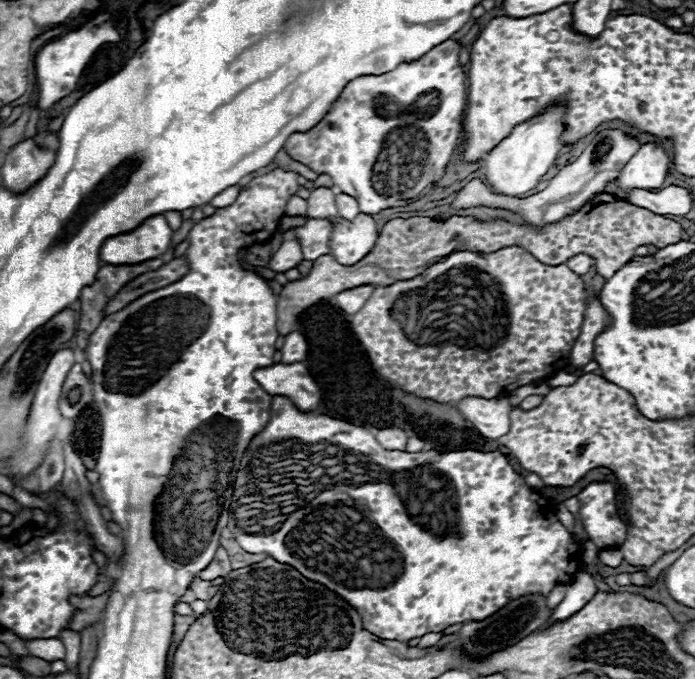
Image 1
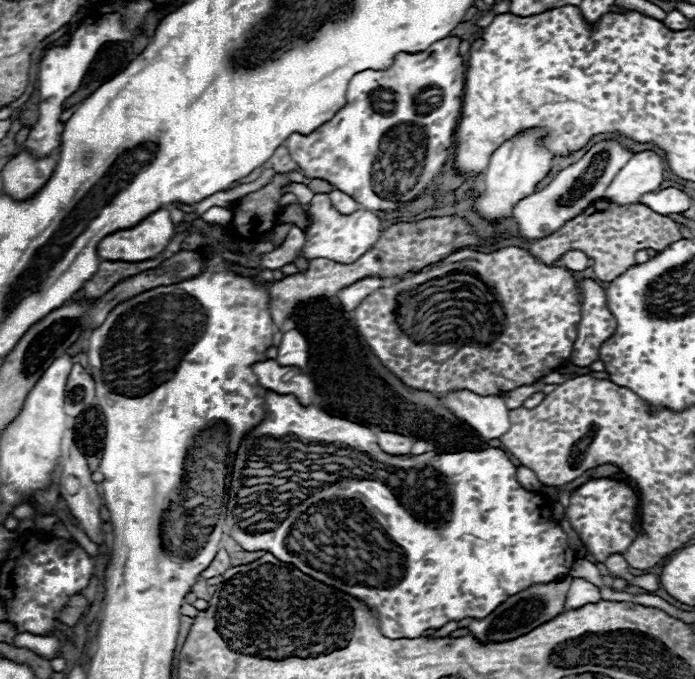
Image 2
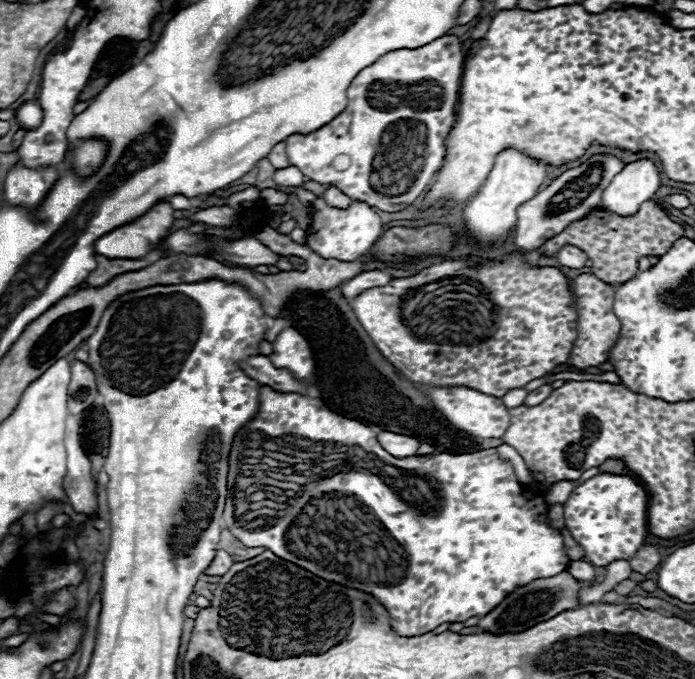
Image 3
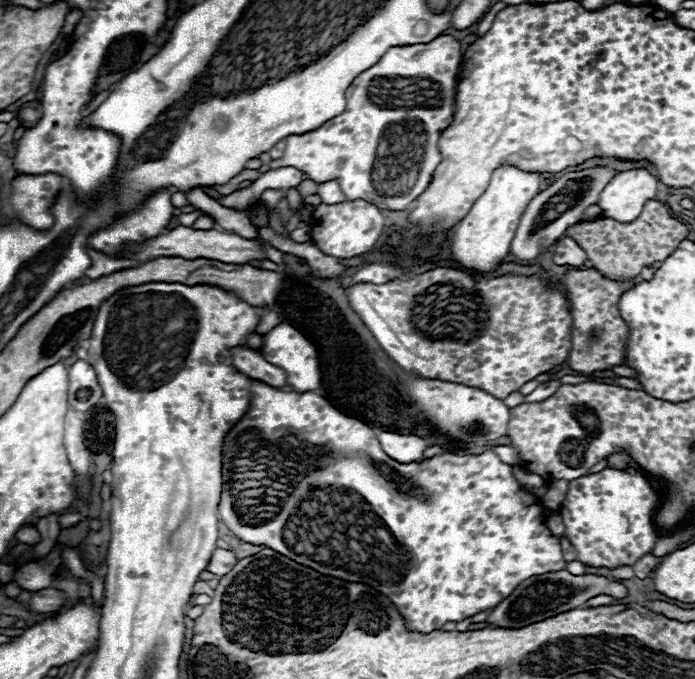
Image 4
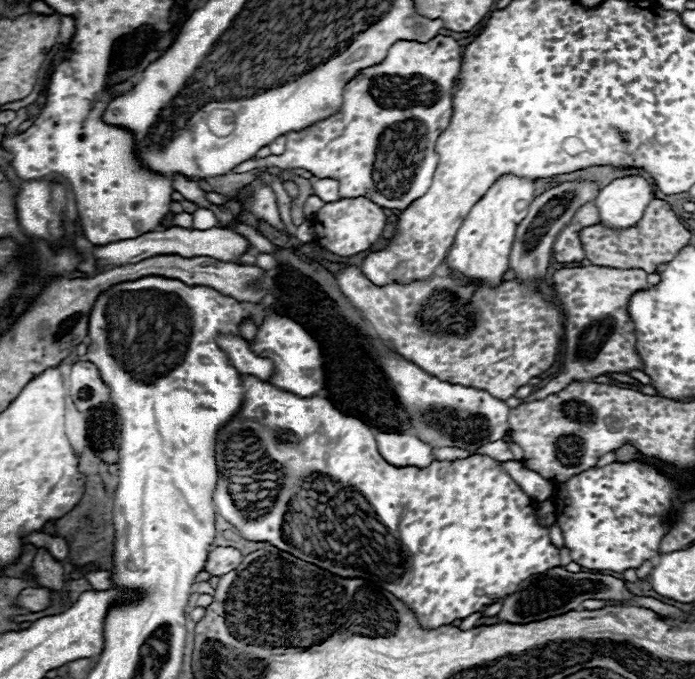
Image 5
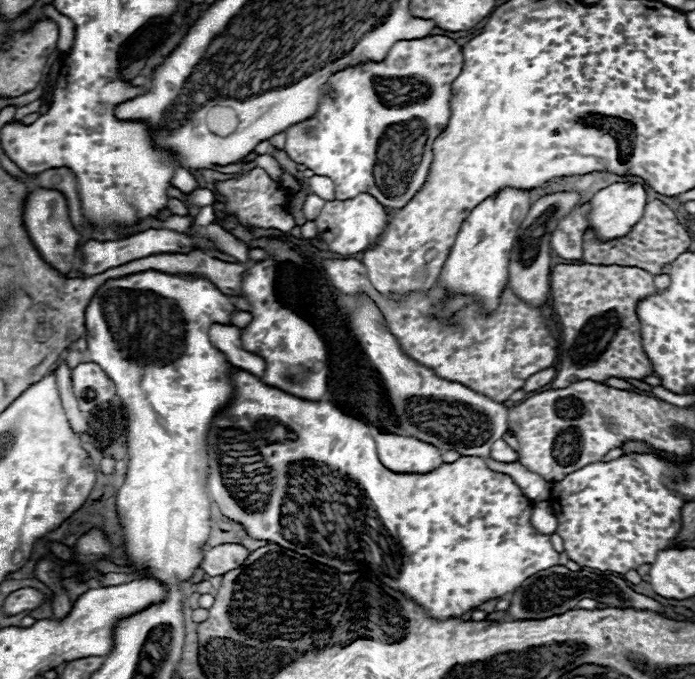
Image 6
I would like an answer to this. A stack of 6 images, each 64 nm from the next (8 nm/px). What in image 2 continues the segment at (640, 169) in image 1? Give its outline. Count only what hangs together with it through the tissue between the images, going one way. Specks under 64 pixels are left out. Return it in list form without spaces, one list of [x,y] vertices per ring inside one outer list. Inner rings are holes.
[[[640,152],[630,158],[630,162],[616,174],[612,184],[606,188],[604,198],[618,204],[638,204],[642,194],[656,192],[664,180],[662,158],[654,152]]]

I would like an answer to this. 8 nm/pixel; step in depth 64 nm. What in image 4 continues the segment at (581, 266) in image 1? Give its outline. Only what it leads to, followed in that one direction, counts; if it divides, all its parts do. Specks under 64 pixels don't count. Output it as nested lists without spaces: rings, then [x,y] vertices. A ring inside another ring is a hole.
[[[564,236],[556,246],[554,246],[554,262],[556,264],[568,264],[568,266],[582,266],[586,262],[586,252],[578,246],[576,240],[570,236]]]

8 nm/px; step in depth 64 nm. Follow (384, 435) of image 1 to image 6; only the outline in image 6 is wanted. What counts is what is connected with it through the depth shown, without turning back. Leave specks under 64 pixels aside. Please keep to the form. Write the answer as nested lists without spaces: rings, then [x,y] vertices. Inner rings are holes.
[[[374,434],[380,462],[398,474],[428,474],[444,464],[442,452],[412,436]]]

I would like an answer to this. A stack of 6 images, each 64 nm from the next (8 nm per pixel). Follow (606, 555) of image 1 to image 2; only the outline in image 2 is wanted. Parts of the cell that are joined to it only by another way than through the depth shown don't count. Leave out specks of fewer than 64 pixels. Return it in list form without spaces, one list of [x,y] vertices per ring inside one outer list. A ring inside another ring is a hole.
[[[614,554],[610,556],[606,562],[606,568],[610,570],[610,576],[612,578],[624,578],[624,580],[630,580],[630,570],[628,570],[628,562],[620,556],[620,554]]]

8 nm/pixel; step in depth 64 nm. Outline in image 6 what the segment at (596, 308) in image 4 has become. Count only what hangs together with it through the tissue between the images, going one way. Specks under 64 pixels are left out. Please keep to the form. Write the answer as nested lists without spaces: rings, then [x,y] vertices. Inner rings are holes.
[[[560,264],[552,270],[552,276],[550,276],[550,296],[552,296],[552,308],[558,316],[558,322],[562,326],[562,352],[560,352],[560,370],[556,374],[556,378],[552,380],[552,384],[548,384],[550,388],[566,388],[578,380],[594,380],[594,382],[604,382],[608,378],[636,378],[636,380],[644,380],[646,376],[654,376],[654,366],[650,362],[650,358],[646,356],[644,352],[644,346],[642,346],[642,330],[640,330],[640,318],[636,314],[636,308],[638,308],[638,302],[656,294],[656,286],[654,286],[654,276],[648,274],[646,270],[642,268],[636,268],[636,266],[602,266],[602,264]]]

